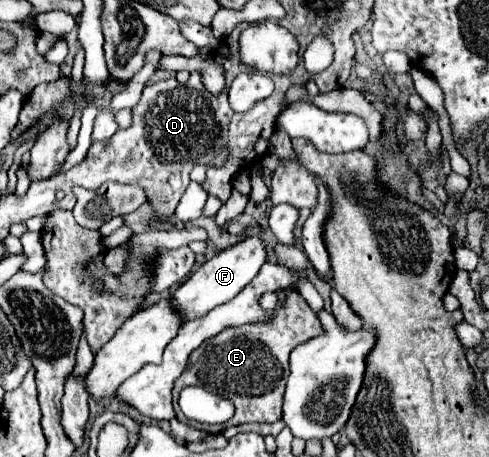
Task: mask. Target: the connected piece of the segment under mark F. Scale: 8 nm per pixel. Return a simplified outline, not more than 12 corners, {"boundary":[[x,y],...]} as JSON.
{"boundary":[[257,234],[207,260],[171,296],[183,322],[235,298],[267,262]]}

